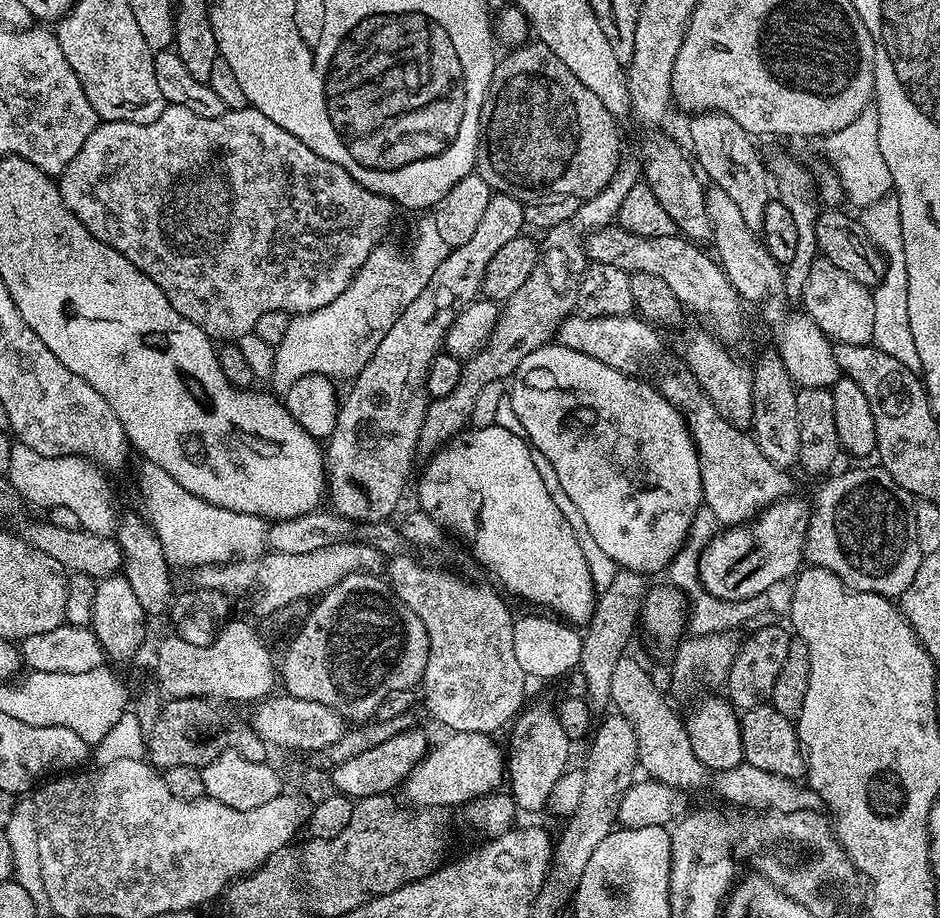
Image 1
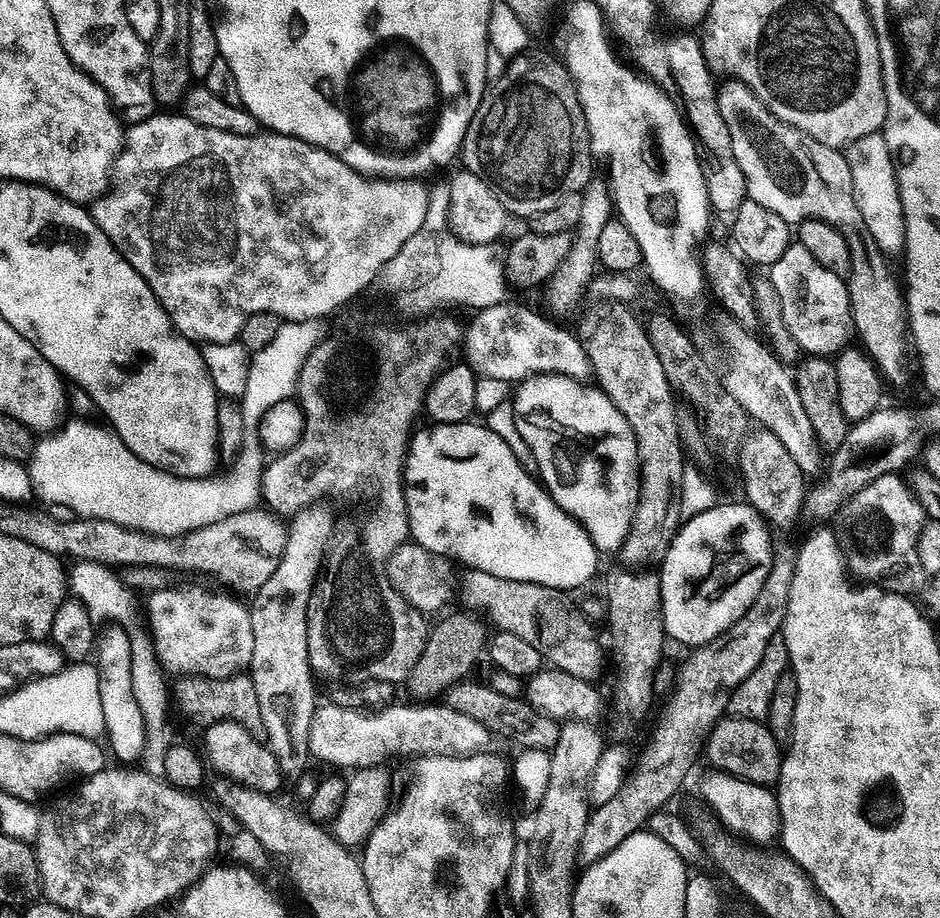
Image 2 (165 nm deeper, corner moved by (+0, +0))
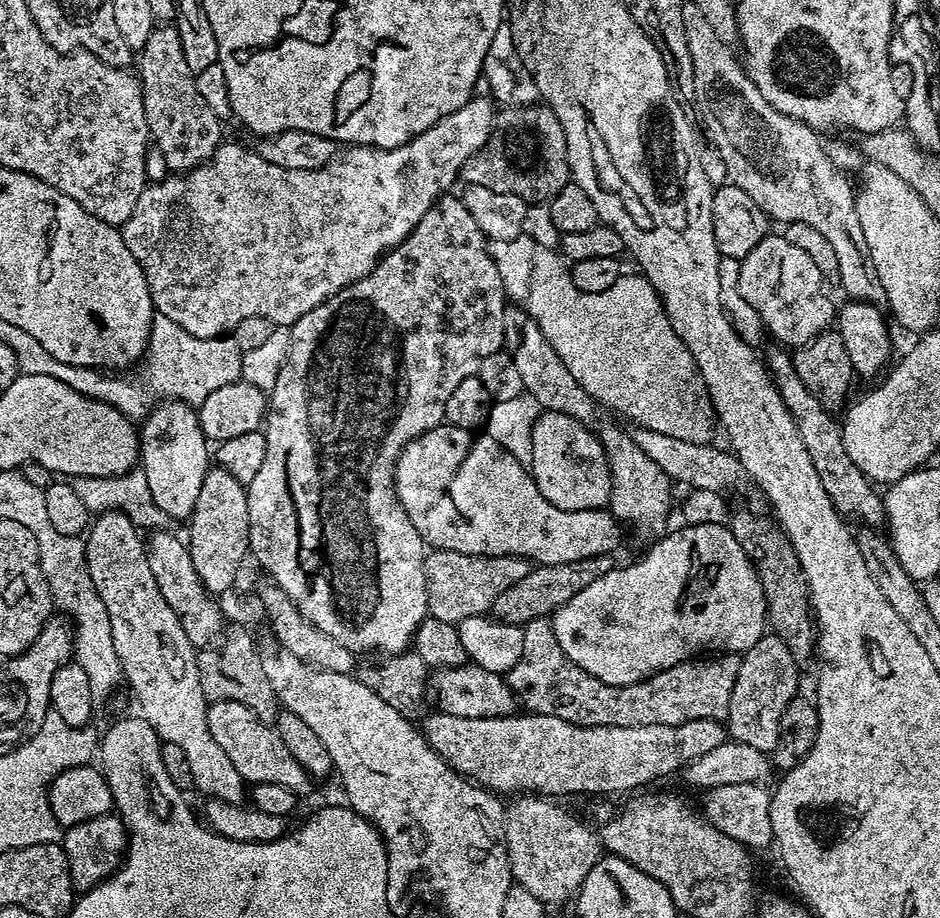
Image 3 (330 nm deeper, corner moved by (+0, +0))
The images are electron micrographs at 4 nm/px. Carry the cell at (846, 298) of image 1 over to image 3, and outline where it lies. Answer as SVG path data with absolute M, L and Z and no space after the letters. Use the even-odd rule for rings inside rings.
M783 234L764 236L762 242L758 242L758 246L754 246L754 250L750 250L750 254L746 254L746 258L740 261L738 270L738 290L742 294L742 298L746 298L746 302L750 302L750 306L754 306L761 322L764 323L767 335L772 335L776 339L773 341L784 346L808 344L815 336L827 332L833 327L838 304L837 301L832 301L832 296L824 284L827 283L822 270L818 270L818 266L814 266L814 261L800 247L786 242Z

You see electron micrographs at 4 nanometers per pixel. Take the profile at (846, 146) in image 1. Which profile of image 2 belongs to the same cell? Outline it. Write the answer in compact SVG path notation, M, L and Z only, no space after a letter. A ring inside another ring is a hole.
M880 133L868 134L849 144L846 149L850 178L854 178L854 198L858 202L858 211L862 213L862 222L870 230L870 238L885 254L903 253L906 248L906 225L904 207L900 197L900 187L896 181L896 162L894 153L888 148L886 138Z

